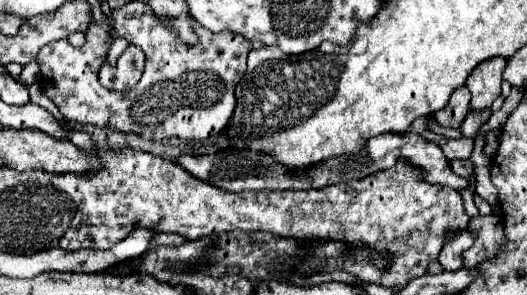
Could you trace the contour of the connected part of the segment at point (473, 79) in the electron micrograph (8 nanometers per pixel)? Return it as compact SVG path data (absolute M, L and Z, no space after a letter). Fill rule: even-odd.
M492 58L480 62L468 76L466 86L472 92L472 110L486 110L492 106L492 102L500 96L500 84L502 84L502 70L506 60L504 58Z

